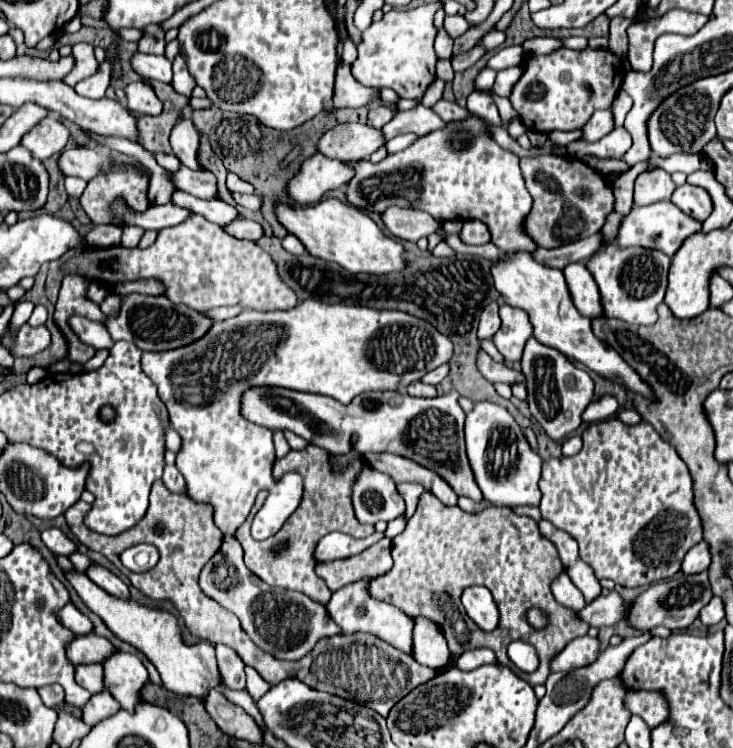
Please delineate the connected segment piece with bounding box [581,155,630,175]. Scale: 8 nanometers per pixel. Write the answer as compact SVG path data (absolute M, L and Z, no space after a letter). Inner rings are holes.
M586 155L581 160L603 175L607 175L610 171L621 170L624 172L630 169L628 164L617 159L600 159L594 155Z

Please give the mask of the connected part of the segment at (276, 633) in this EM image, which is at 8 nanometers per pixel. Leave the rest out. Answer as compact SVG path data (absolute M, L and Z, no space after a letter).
M224 537L220 549L200 573L200 587L208 597L240 619L242 629L262 651L274 655L276 659L298 661L314 649L318 639L340 633L334 619L330 619L326 605L312 601L304 593L272 587L258 579L252 571L238 569L238 555L242 555L242 547L236 537Z

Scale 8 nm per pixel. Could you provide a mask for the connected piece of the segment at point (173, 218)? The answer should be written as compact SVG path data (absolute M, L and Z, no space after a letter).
M118 199L112 205L116 217L120 217L126 225L138 225L142 229L166 229L166 227L176 227L178 223L184 223L190 217L190 211L182 209L182 207L174 207L172 203L166 205L150 205L144 213L136 213L130 211L122 199Z

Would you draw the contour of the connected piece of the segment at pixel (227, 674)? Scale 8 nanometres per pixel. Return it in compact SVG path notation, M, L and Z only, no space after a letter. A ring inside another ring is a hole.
M216 645L216 659L218 659L218 669L222 673L222 679L228 687L232 687L232 689L246 687L244 663L230 647Z

